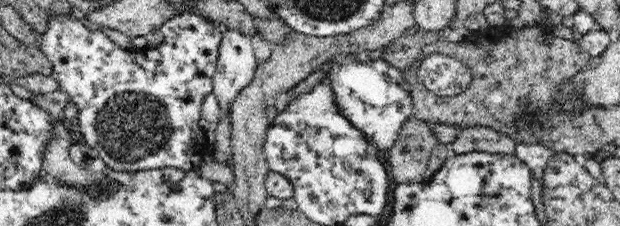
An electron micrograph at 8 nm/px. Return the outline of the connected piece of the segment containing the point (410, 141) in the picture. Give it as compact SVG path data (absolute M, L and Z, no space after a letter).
M411 117L403 124L400 133L398 133L398 138L395 139L394 146L387 152L387 164L390 166L390 176L392 176L392 180L395 180L397 184L421 183L427 178L429 156L439 144L432 128L433 124L420 121L414 117Z

